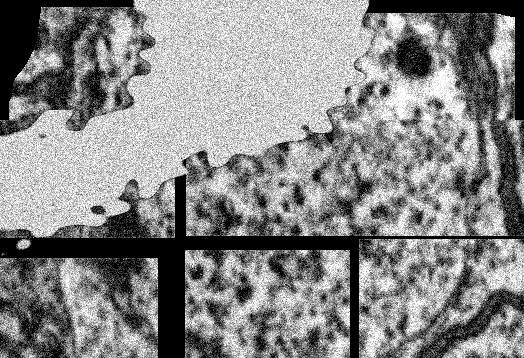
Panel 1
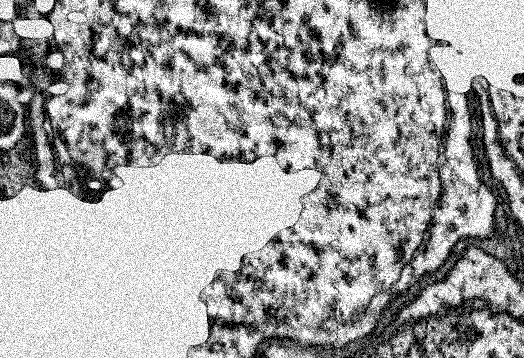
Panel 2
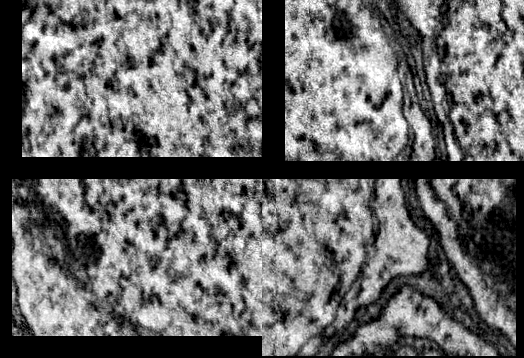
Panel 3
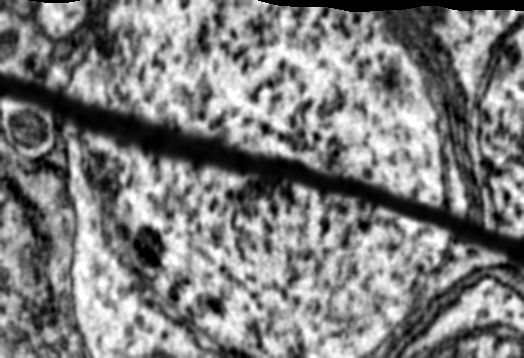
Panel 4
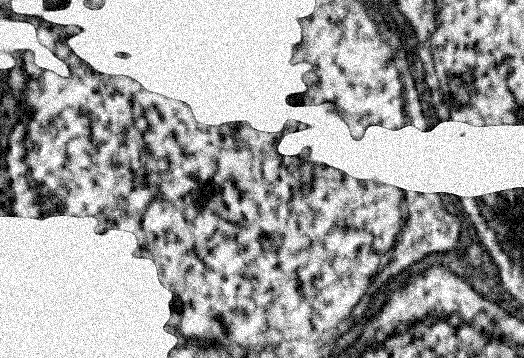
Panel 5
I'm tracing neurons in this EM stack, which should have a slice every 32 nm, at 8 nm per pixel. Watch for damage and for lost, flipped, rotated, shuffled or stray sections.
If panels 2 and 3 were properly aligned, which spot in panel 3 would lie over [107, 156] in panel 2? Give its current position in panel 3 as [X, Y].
[61, 184]

